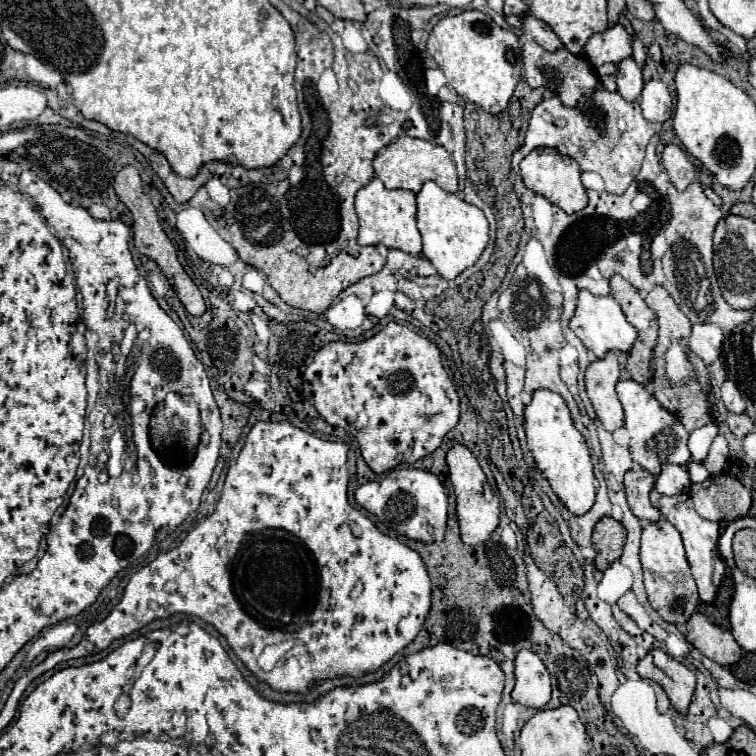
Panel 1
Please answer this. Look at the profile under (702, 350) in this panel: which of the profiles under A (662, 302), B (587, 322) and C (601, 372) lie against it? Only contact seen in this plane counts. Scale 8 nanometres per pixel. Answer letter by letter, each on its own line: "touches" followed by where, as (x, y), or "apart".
A: touches (690, 331)
B: apart
C: apart

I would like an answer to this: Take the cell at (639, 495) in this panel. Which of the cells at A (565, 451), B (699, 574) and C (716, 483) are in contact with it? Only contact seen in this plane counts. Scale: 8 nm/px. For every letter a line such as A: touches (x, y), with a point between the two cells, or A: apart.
A: apart
B: touches (653, 505)
C: apart

